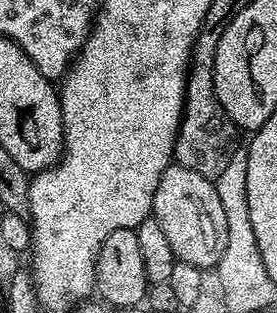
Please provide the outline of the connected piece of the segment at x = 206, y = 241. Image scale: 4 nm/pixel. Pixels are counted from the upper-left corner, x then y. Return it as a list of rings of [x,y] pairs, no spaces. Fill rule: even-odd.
[[[171,165],[163,173],[163,177],[159,177],[151,218],[159,225],[159,229],[163,229],[163,234],[171,245],[173,258],[178,263],[202,269],[216,268],[217,262],[223,257],[223,249],[227,249],[227,216],[223,214],[223,205],[219,202],[217,184],[207,177],[199,177],[199,173],[191,169]]]

